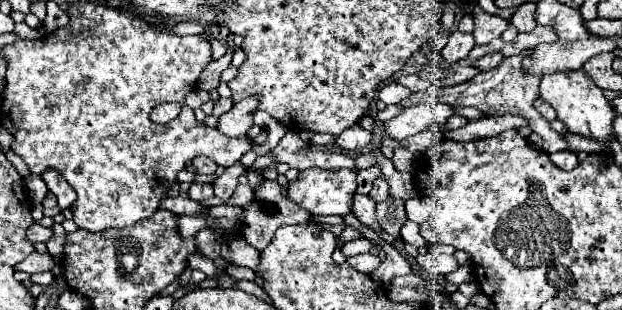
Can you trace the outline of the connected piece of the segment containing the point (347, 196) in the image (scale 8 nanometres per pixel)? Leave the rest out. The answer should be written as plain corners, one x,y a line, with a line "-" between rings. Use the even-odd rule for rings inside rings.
300,171
296,181
288,181
288,197
312,215
346,215
356,191
356,171

